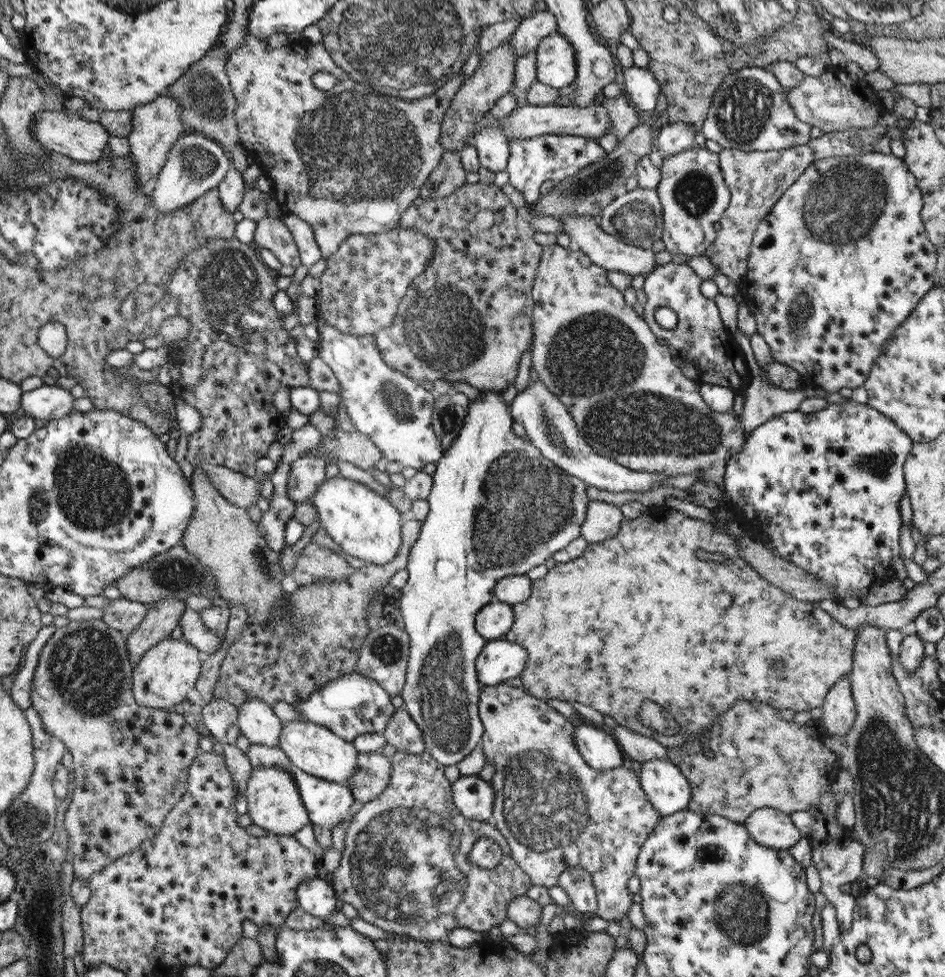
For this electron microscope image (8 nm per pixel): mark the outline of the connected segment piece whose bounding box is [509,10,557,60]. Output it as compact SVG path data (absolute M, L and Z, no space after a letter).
M550 10L532 13L532 15L518 24L513 36L509 39L510 45L515 48L516 60L518 57L536 51L550 32L557 30L557 21Z

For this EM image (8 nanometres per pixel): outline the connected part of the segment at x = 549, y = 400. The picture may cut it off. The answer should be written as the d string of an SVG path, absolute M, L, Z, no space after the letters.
M540 378L532 381L525 390L519 392L513 399L512 418L524 426L527 439L540 449L543 457L551 460L558 468L570 476L579 477L588 487L609 492L640 492L645 493L662 484L675 485L675 479L670 479L657 472L636 472L621 465L619 461L602 456L587 443L575 423L567 405L548 390Z

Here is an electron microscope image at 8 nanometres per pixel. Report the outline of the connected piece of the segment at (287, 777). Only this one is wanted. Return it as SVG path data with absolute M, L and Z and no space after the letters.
M263 766L251 771L243 798L248 803L247 814L253 824L264 828L268 834L292 836L311 823L310 813L303 804L302 795L294 780L291 770L281 766Z

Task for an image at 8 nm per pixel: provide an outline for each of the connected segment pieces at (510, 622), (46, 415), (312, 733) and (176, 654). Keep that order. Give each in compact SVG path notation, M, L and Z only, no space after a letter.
M493 599L476 615L475 628L489 641L500 639L514 627L514 608Z
M43 384L21 394L20 408L26 417L35 420L58 420L73 411L75 399L67 389Z
M298 720L291 724L284 724L281 730L279 747L303 772L311 776L323 778L326 781L346 782L355 775L358 767L359 752L352 742L339 737L331 729L306 720Z
M172 636L166 637L135 665L133 684L136 700L148 708L166 709L184 702L187 692L195 686L200 676L200 664L200 651L191 642L184 641L184 638L173 640Z

